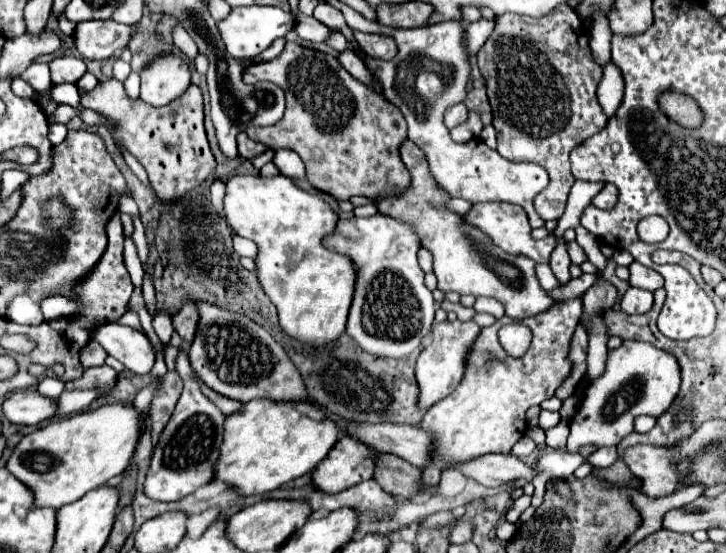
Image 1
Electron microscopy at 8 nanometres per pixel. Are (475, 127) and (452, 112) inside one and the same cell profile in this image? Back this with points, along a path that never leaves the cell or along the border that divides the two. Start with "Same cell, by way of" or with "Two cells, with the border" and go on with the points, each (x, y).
Two cells, with the border (450, 130), (452, 128), (457, 127), (457, 125), (463, 123), (463, 121), (466, 121), (470, 111)

